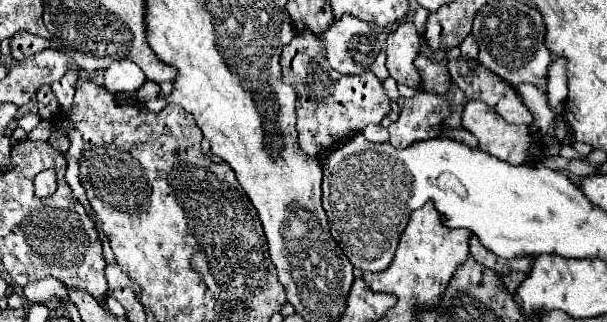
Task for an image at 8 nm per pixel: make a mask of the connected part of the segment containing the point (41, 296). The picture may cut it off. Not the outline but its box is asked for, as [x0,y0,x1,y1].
[23,278,69,304]

